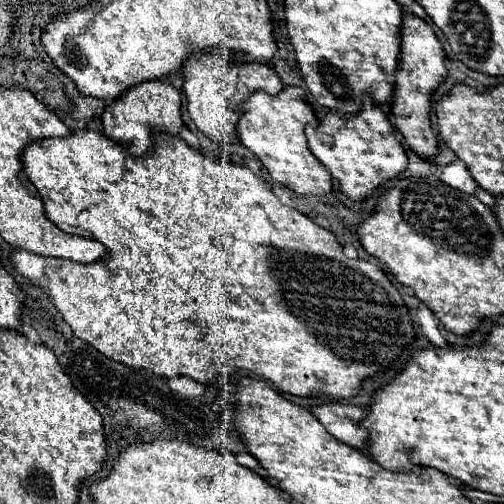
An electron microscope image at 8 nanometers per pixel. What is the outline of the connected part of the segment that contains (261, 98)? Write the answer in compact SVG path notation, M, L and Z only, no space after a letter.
M288 86L278 96L254 92L248 100L248 112L244 112L238 120L238 138L262 162L272 180L290 188L298 196L324 196L332 190L332 176L308 150L304 128L310 122L318 120L306 104L302 88Z

